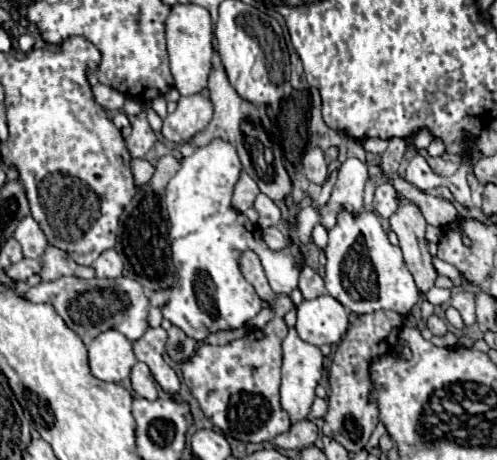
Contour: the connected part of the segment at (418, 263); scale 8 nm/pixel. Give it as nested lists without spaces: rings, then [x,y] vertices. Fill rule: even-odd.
[[[399,192],[397,198],[399,198],[399,208],[389,218],[389,224],[399,238],[399,248],[403,250],[405,264],[411,276],[415,278],[419,292],[427,292],[437,278],[437,272],[431,264],[431,254],[427,250],[427,240],[425,240],[427,222],[413,202],[403,198]]]

